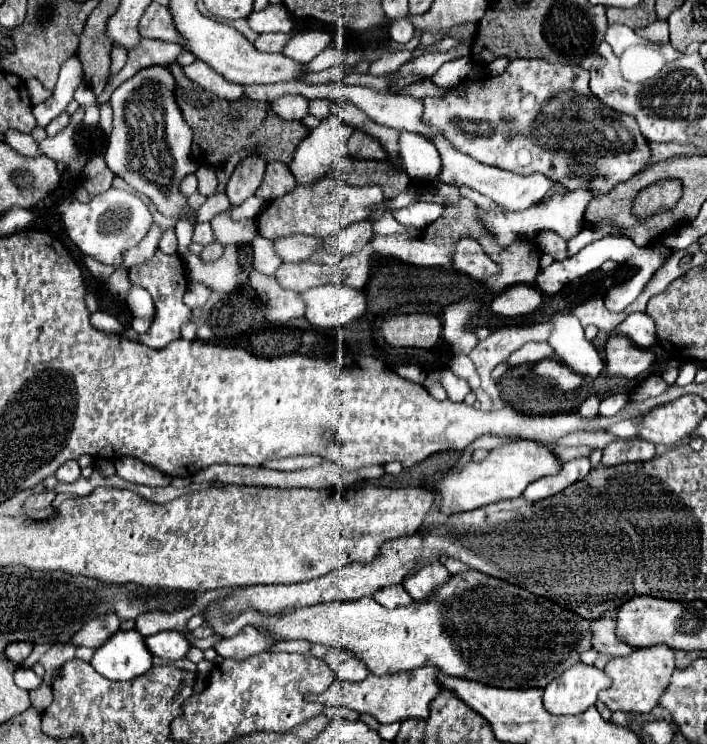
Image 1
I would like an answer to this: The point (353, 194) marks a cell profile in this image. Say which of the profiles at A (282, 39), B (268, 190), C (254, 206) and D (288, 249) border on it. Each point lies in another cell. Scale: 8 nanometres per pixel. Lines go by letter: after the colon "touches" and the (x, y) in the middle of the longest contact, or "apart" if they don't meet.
A: apart
B: touches (284, 194)
C: touches (264, 210)
D: touches (295, 234)

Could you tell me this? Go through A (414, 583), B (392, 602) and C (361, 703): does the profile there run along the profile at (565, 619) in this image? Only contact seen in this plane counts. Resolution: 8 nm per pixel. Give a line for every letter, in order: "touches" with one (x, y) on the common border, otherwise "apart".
A: touches (434, 592)
B: touches (391, 608)
C: touches (406, 670)

